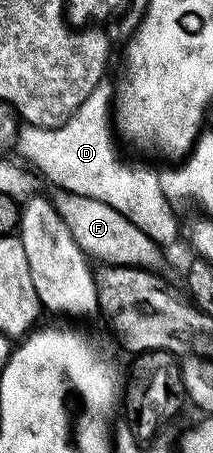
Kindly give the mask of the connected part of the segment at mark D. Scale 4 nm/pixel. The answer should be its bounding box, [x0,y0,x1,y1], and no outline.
[16,79,182,251]

